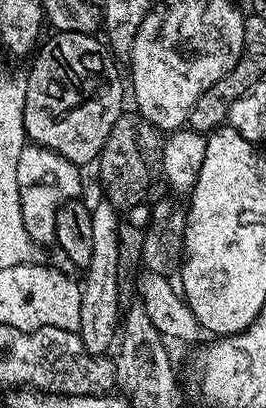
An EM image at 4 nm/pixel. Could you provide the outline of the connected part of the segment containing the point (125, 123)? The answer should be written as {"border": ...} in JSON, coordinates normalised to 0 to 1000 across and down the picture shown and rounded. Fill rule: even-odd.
{"border":[[[466,277],[425,306],[395,355],[365,392],[372,439],[387,446],[398,495],[436,512],[489,512],[541,495],[553,466],[568,458],[568,436],[590,429],[590,414],[613,404],[617,333],[571,301],[545,297],[519,277]]]}

